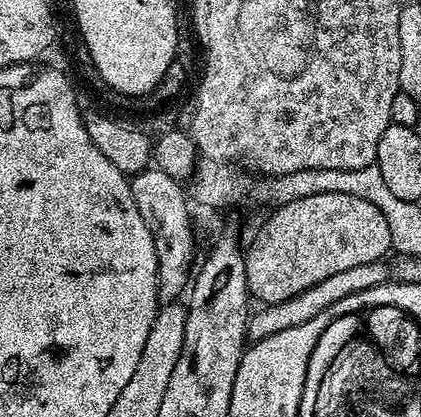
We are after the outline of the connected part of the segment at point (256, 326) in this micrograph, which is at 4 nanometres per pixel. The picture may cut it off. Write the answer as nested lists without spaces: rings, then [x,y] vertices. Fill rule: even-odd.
[[[386,261],[356,265],[352,269],[344,269],[344,273],[332,273],[332,277],[324,277],[324,281],[320,281],[315,287],[309,287],[307,291],[288,301],[259,306],[251,314],[246,324],[247,336],[251,340],[257,341],[264,337],[272,337],[272,333],[281,333],[284,329],[292,329],[292,325],[301,325],[302,322],[309,321],[311,317],[316,317],[316,313],[324,313],[324,309],[328,309],[328,305],[336,305],[336,301],[341,301],[343,297],[352,297],[356,293],[373,291],[390,278],[390,267]]]

